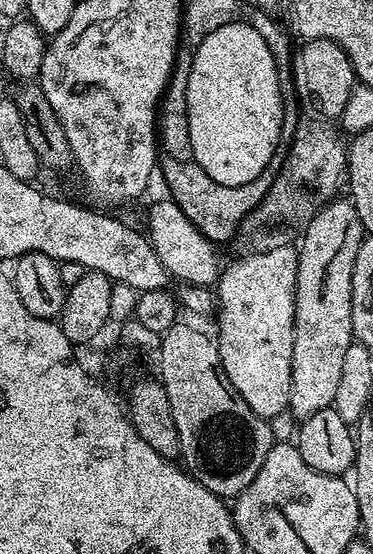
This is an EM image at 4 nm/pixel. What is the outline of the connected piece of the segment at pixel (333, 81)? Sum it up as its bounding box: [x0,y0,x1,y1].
[291,40,357,121]

